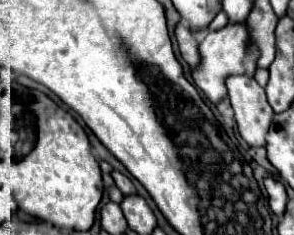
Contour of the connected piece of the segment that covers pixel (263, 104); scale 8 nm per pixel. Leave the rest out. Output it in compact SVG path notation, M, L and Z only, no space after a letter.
M244 75L228 77L226 87L242 139L250 147L266 147L266 133L274 111L266 101L264 89L254 81L254 77Z

